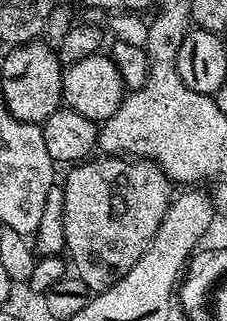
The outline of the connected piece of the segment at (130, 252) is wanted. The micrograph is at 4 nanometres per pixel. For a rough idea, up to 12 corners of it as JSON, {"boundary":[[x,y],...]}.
{"boundary":[[147,159],[63,182],[64,239],[91,293],[138,262],[173,198]]}

